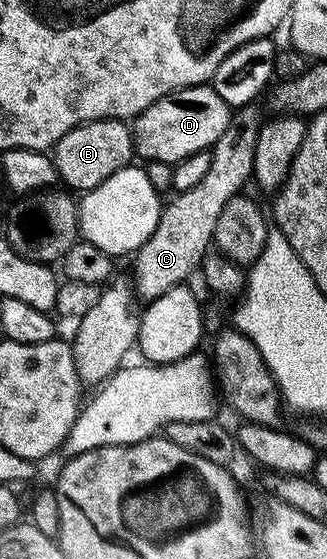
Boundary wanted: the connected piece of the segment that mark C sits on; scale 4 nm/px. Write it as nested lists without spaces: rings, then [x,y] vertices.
[[[246,102],[233,109],[224,134],[220,134],[220,138],[213,148],[209,149],[210,161],[204,178],[200,178],[200,182],[196,182],[196,186],[192,186],[192,190],[184,190],[171,195],[171,200],[167,199],[163,203],[160,222],[156,222],[156,230],[152,230],[152,238],[148,238],[148,242],[144,242],[144,246],[140,246],[138,251],[133,253],[134,276],[132,275],[132,280],[136,285],[137,295],[141,299],[143,296],[143,301],[155,300],[168,294],[168,290],[185,285],[189,281],[186,279],[193,272],[195,275],[201,269],[202,258],[211,247],[216,222],[220,222],[220,213],[223,212],[224,206],[228,206],[230,199],[245,189],[242,187],[246,183],[251,183],[254,175],[254,159],[256,158],[256,138],[264,123],[263,109],[261,107],[258,109],[256,105],[257,103],[254,102]]]

